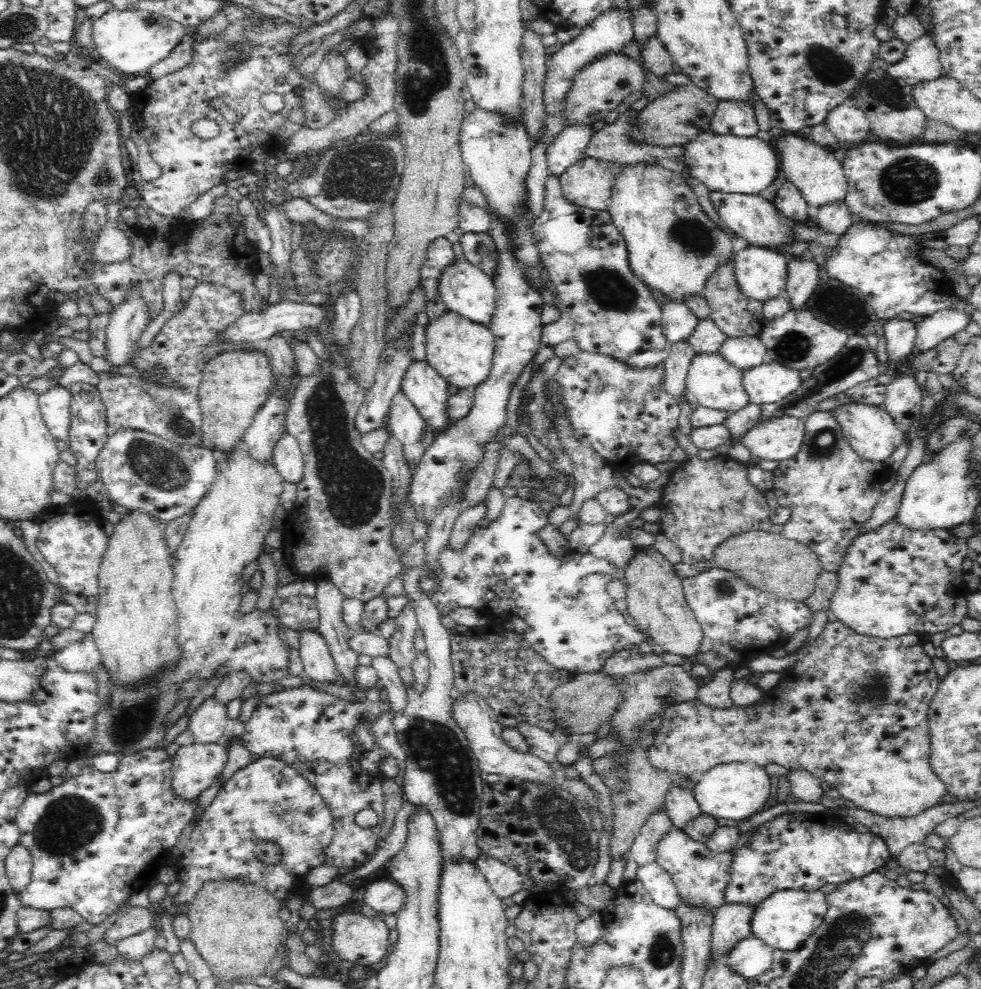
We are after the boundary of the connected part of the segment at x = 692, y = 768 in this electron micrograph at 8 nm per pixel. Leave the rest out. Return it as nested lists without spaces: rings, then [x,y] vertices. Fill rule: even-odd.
[[[832,617],[826,624],[824,631],[810,642],[807,647],[794,653],[795,663],[792,665],[791,678],[780,679],[775,687],[766,692],[764,698],[746,708],[728,707],[714,708],[702,704],[698,698],[669,706],[661,714],[661,723],[653,732],[655,736],[652,746],[646,748],[649,763],[658,771],[678,773],[684,777],[694,778],[699,774],[711,770],[713,766],[731,762],[749,762],[764,767],[766,764],[781,764],[788,770],[806,770],[821,781],[828,782],[838,790],[840,796],[844,797],[848,805],[868,810],[880,816],[888,818],[914,816],[927,808],[932,808],[941,802],[941,798],[947,793],[945,784],[936,777],[929,763],[930,758],[930,729],[928,709],[932,697],[936,694],[939,679],[932,666],[932,661],[922,649],[921,635],[906,634],[898,638],[874,638],[858,634],[845,626],[842,622],[835,621]]]

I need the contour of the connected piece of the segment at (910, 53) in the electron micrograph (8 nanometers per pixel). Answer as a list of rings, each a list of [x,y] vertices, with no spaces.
[[[922,35],[907,44],[904,58],[888,66],[886,72],[890,77],[906,82],[910,87],[941,78],[943,69],[940,50],[933,38]]]

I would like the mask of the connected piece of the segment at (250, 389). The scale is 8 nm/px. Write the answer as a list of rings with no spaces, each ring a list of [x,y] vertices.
[[[261,346],[260,349],[223,352],[205,363],[198,391],[203,416],[201,444],[204,447],[229,452],[242,441],[258,410],[271,395],[273,370],[270,364]]]

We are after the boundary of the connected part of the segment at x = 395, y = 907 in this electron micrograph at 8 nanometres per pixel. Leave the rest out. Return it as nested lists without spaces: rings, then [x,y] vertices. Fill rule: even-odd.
[[[377,878],[367,883],[363,901],[376,912],[397,914],[404,906],[406,893],[404,889],[388,879]]]

